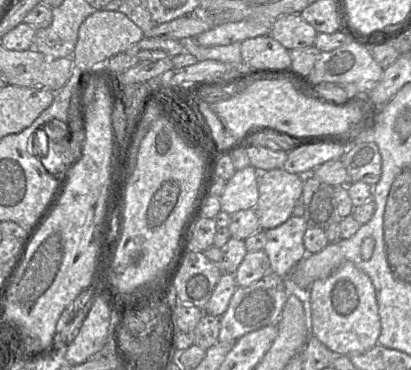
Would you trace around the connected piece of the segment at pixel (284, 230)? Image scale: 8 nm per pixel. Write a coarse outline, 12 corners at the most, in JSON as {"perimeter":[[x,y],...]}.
{"perimeter":[[291,216],[265,231],[271,272],[286,279],[307,256],[307,223]]}

